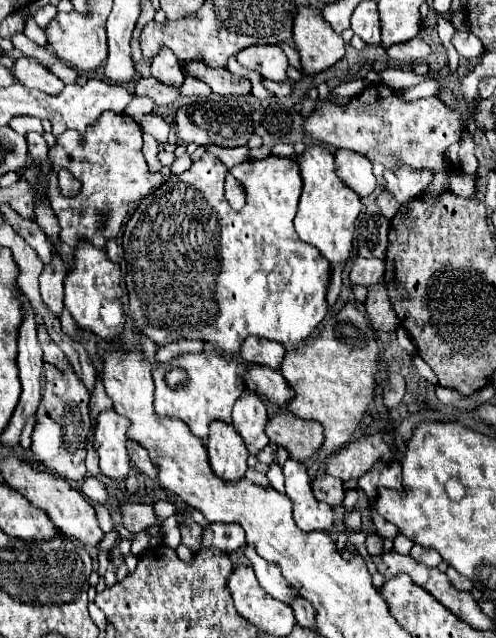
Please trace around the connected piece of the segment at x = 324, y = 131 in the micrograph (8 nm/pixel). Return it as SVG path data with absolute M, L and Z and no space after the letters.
M370 85L346 107L338 107L332 101L318 101L304 121L304 133L334 149L358 151L372 163L382 163L384 167L390 165L390 153L398 153L406 165L422 165L424 169L456 169L458 165L444 157L444 149L460 139L464 125L466 117L448 109L438 97L404 103L400 91L392 91L386 85Z

